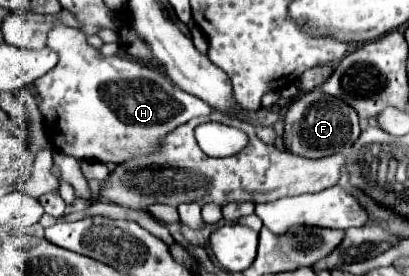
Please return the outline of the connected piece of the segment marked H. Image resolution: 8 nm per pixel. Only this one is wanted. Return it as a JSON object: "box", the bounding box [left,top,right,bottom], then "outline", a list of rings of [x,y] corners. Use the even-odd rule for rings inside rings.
{"box":[34,23,212,163],"outline":[[[58,23],[48,37],[48,47],[58,53],[58,63],[46,75],[34,81],[34,91],[38,97],[38,109],[44,117],[44,131],[48,141],[56,151],[72,155],[76,159],[92,159],[100,163],[122,163],[130,157],[146,155],[160,149],[160,141],[174,127],[188,123],[194,117],[208,117],[212,113],[210,105],[202,99],[178,89],[160,67],[146,65],[134,59],[104,57],[98,49],[86,43],[84,33],[78,29]]]}

